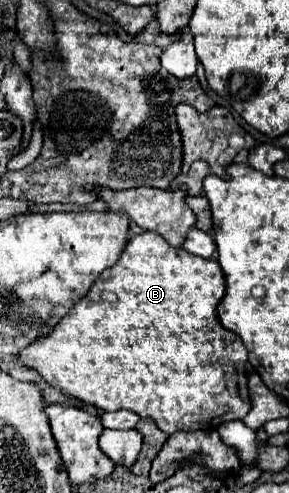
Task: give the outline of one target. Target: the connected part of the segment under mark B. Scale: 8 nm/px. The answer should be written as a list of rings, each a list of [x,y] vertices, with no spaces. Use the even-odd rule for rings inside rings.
[[[144,231],[140,235],[134,235],[128,239],[120,259],[116,265],[112,265],[110,269],[106,269],[104,273],[98,275],[98,281],[94,281],[94,285],[90,287],[90,291],[70,309],[70,313],[66,313],[66,317],[62,317],[62,321],[58,321],[56,329],[50,331],[50,335],[42,335],[38,337],[38,341],[30,343],[28,347],[24,347],[18,353],[18,359],[30,367],[36,369],[44,381],[52,387],[60,387],[64,393],[96,405],[104,411],[118,411],[118,409],[130,409],[134,413],[138,413],[140,417],[152,417],[158,427],[164,433],[176,433],[176,431],[210,431],[216,429],[220,423],[230,421],[230,419],[244,419],[246,413],[250,411],[250,395],[248,395],[248,381],[246,381],[246,373],[244,373],[244,363],[248,359],[248,351],[244,347],[244,343],[240,341],[238,335],[234,335],[232,331],[224,329],[216,317],[216,307],[222,301],[226,291],[226,281],[222,275],[220,265],[214,259],[200,259],[192,253],[188,253],[186,249],[174,249],[170,247],[162,237],[158,237],[156,233]]]

